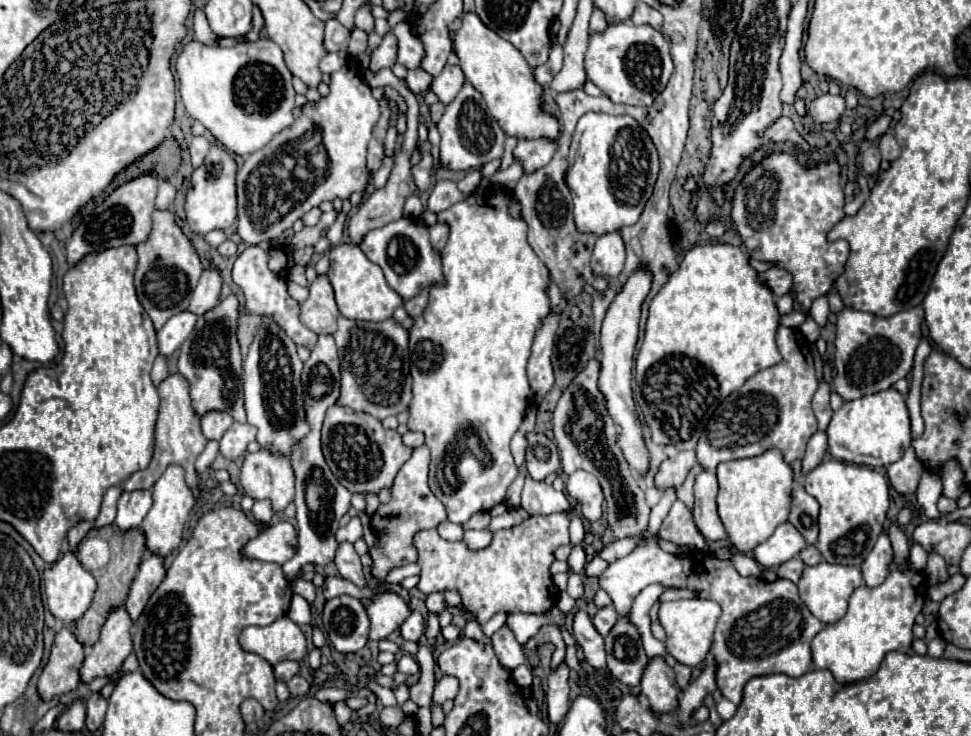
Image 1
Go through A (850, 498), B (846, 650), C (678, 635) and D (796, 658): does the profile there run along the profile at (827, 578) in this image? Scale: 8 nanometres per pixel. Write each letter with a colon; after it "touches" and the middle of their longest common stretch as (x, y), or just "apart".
A: touches (842, 564)
B: touches (846, 606)
C: apart
D: touches (807, 607)

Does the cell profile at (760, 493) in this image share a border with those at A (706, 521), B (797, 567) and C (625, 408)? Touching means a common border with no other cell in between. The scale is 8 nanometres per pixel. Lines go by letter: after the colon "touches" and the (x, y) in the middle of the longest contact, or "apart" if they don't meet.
A: touches (716, 506)
B: apart
C: apart

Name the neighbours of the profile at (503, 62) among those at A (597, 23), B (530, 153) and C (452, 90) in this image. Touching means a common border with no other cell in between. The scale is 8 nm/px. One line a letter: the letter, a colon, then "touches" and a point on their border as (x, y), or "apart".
A: apart
B: touches (539, 137)
C: touches (462, 72)

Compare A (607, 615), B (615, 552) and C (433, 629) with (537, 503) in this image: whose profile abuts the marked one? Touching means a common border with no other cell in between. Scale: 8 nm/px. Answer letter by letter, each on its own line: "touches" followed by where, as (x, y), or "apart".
A: apart
B: apart
C: apart

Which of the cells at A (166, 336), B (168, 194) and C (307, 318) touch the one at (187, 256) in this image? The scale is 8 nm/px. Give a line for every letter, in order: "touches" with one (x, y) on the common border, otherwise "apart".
A: touches (171, 316)
B: touches (163, 209)
C: apart

